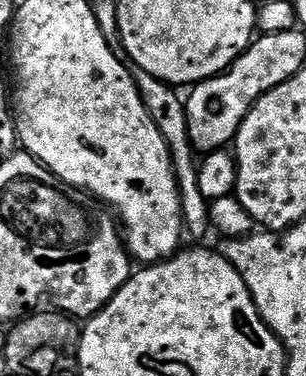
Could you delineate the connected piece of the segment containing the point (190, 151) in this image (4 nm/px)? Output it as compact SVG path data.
M135 68L133 74L136 87L140 91L140 99L144 99L144 107L148 107L148 115L152 115L152 123L160 127L160 135L164 135L164 143L168 143L170 148L170 158L177 177L178 194L181 195L183 228L189 238L191 236L194 239L202 239L211 230L210 203L204 200L200 192L196 151L188 135L185 100L181 96L178 98L177 88L165 85L160 79L148 75L148 71Z

